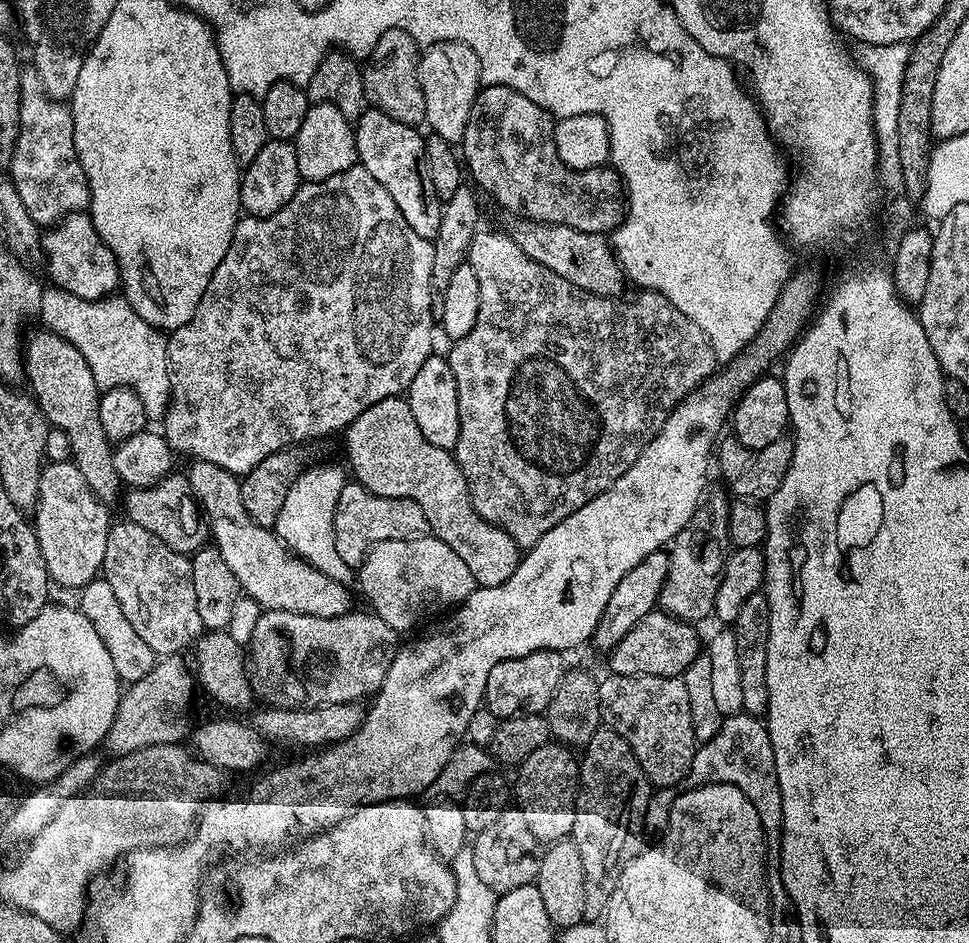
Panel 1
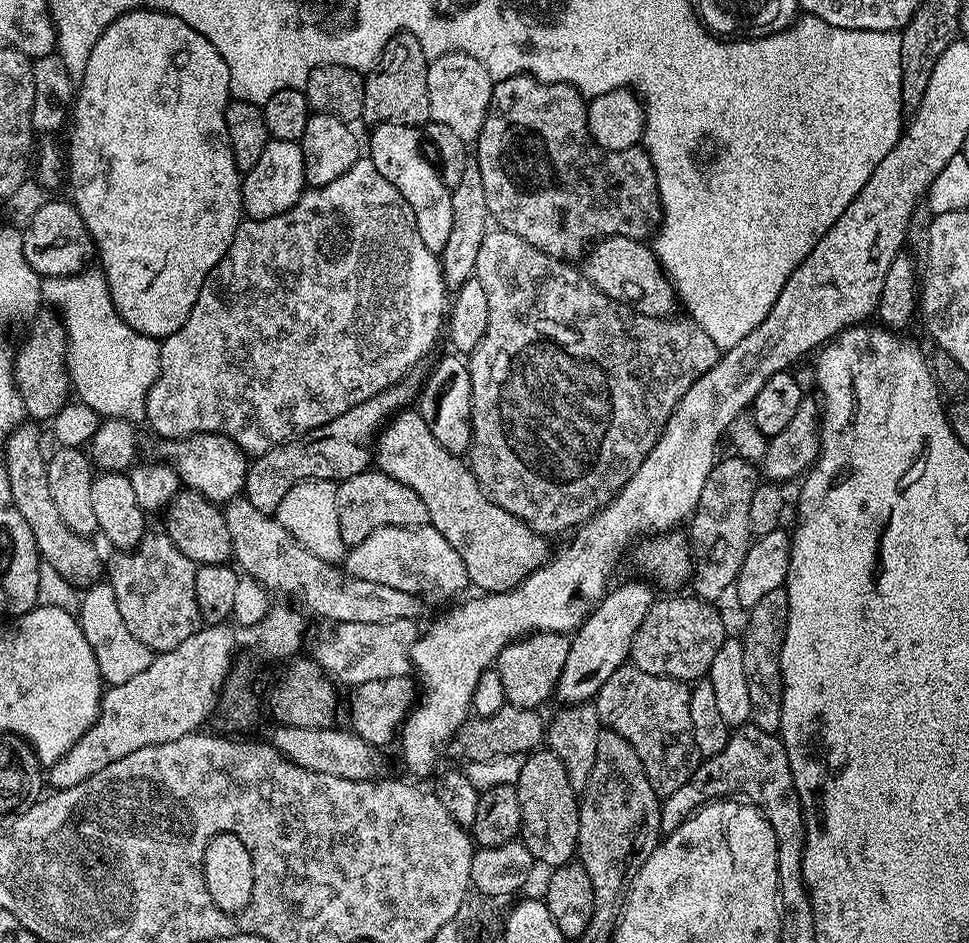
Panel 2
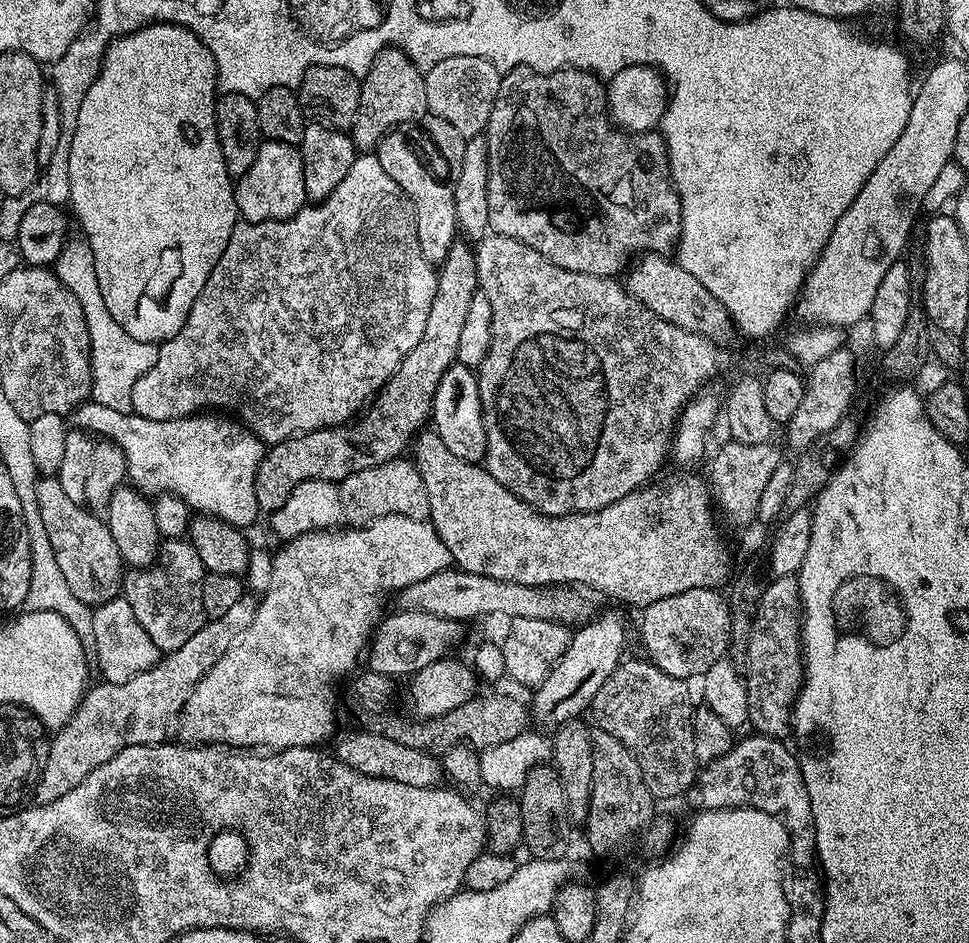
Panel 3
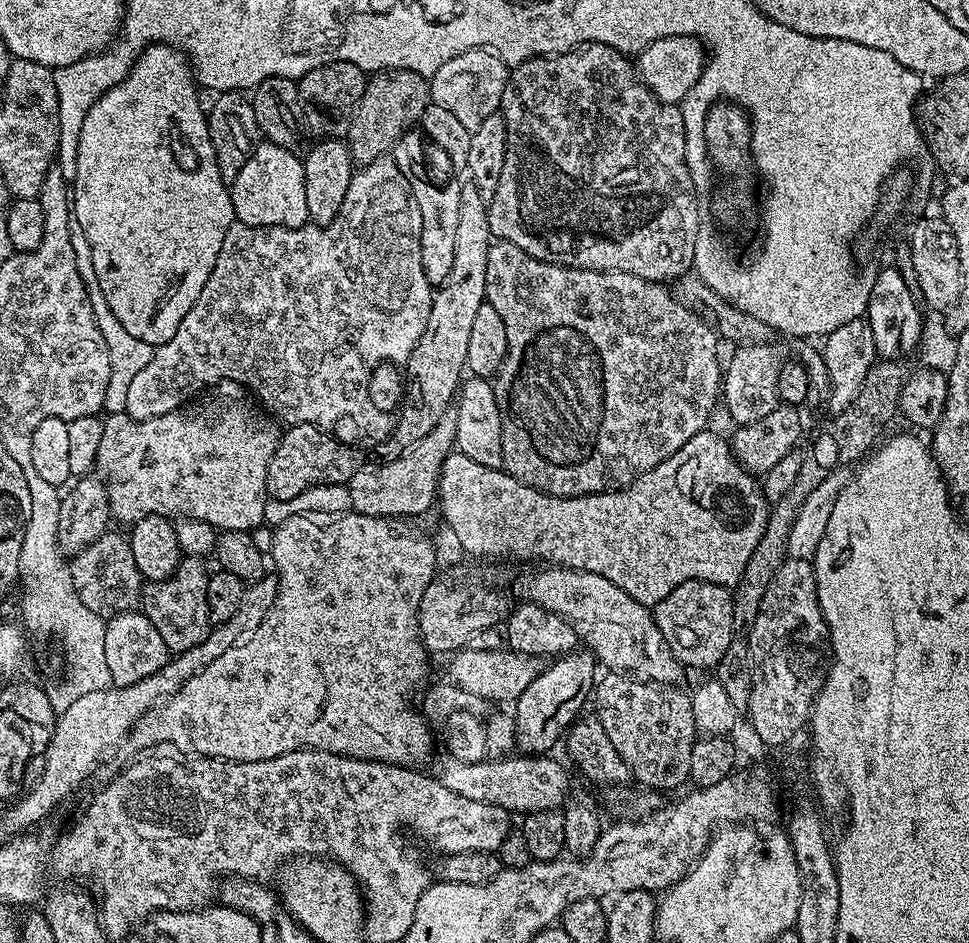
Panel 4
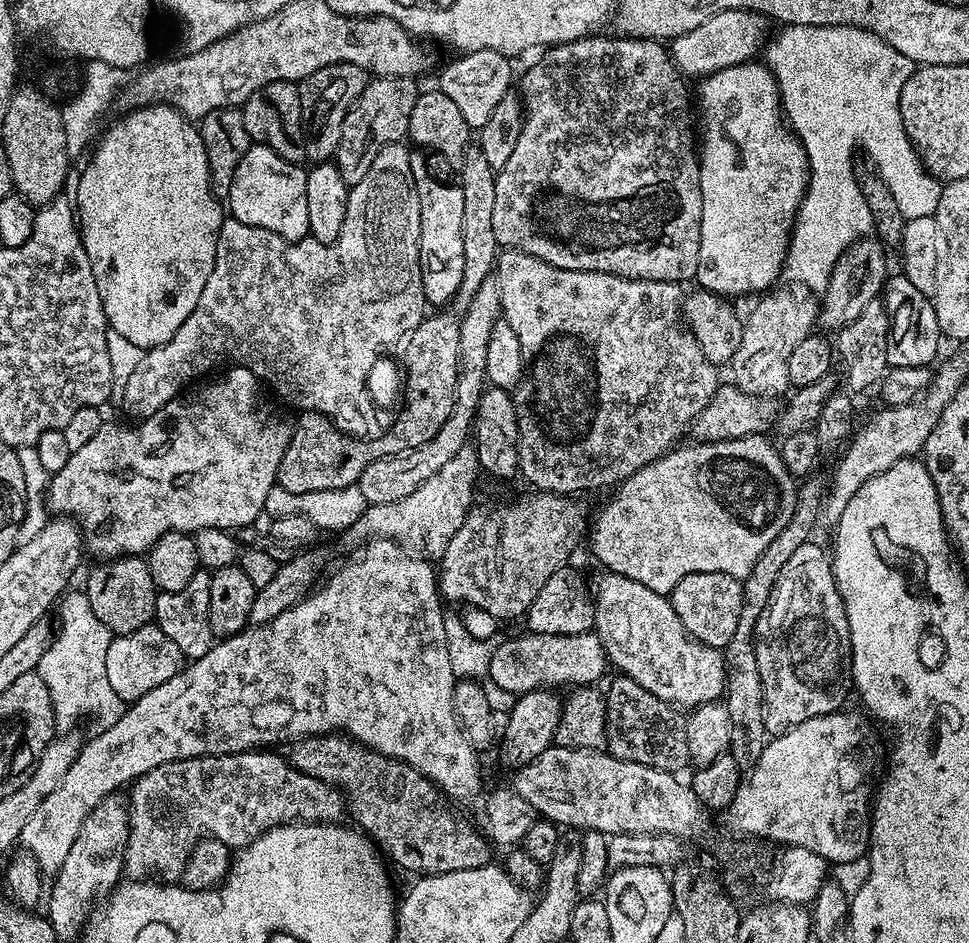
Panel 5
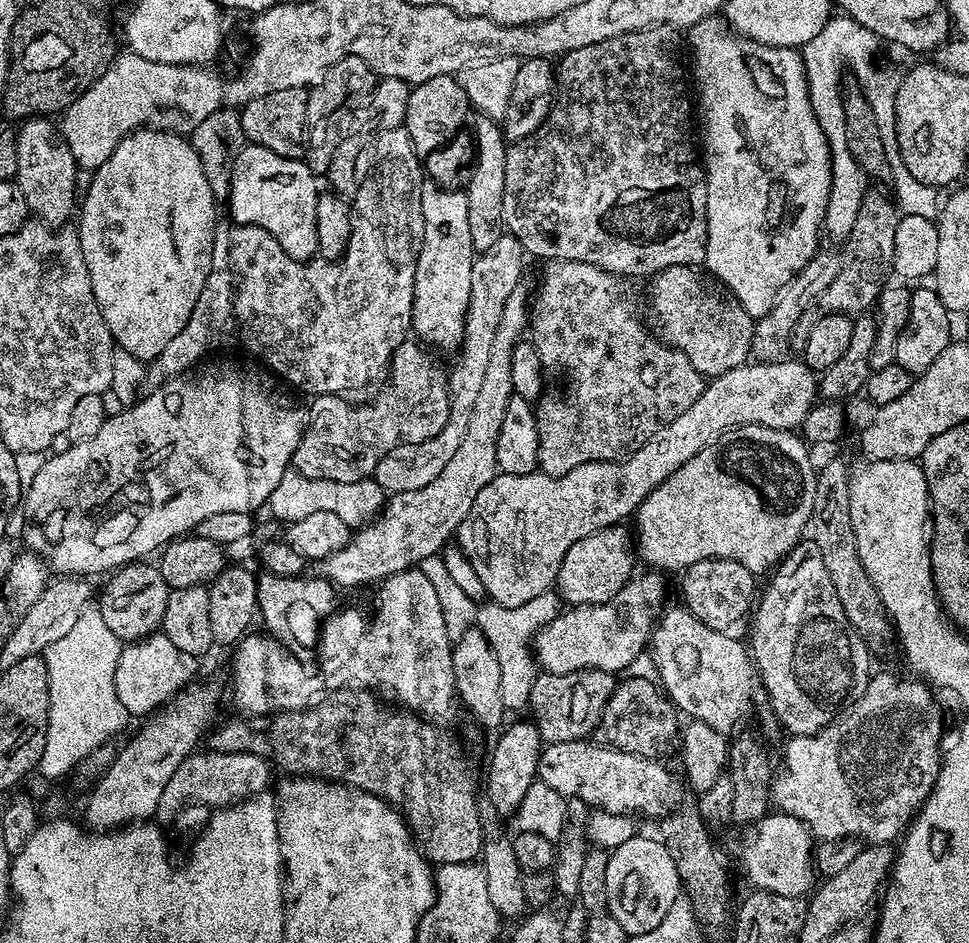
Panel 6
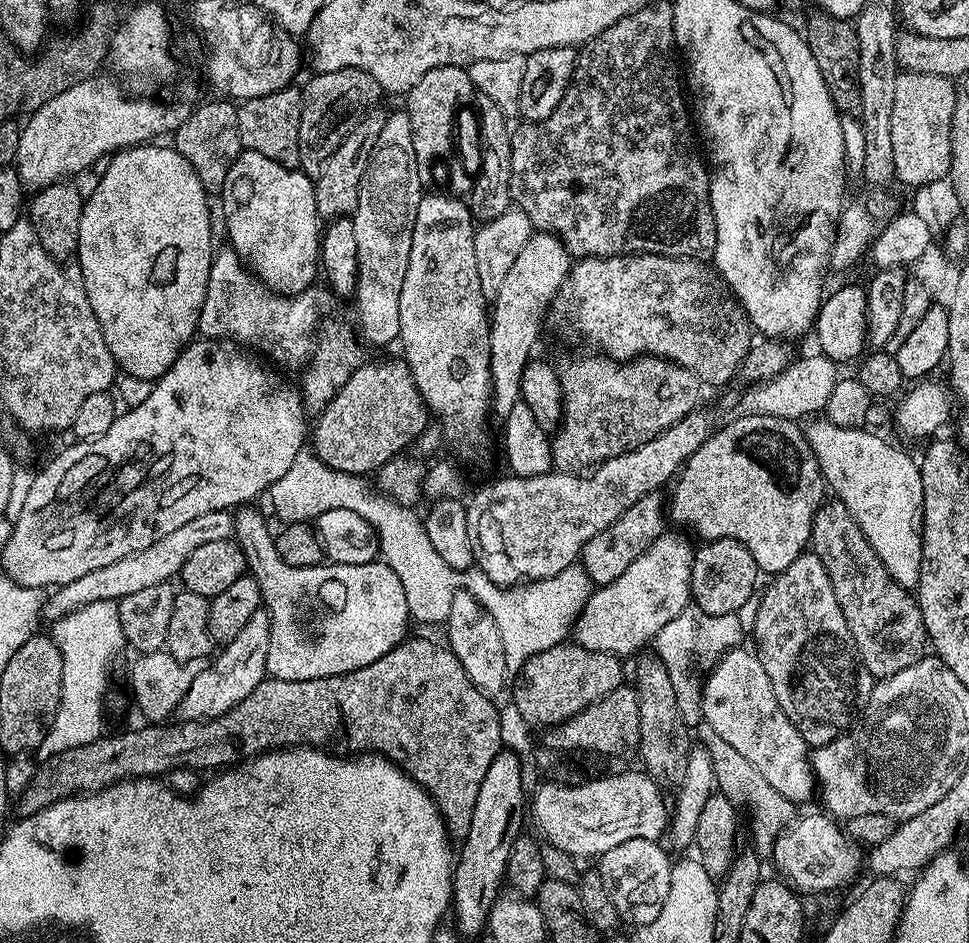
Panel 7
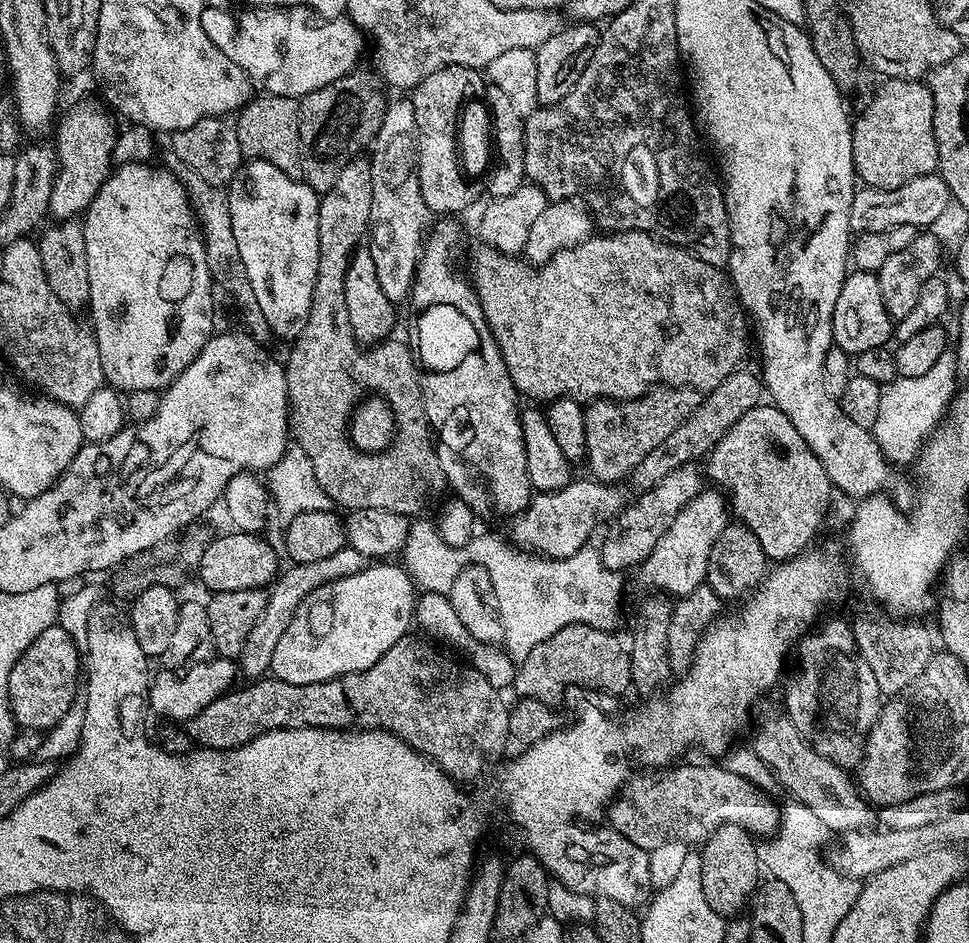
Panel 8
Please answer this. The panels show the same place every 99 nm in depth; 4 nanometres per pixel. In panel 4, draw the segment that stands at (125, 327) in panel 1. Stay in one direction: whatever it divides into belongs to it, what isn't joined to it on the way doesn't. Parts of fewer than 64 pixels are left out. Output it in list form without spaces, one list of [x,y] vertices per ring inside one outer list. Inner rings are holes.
[[[72,216],[70,222],[70,247],[74,250],[74,258],[78,262],[78,274],[82,274],[84,285],[90,298],[90,306],[94,310],[94,318],[98,322],[98,330],[102,330],[102,338],[106,338],[106,350],[110,356],[110,384],[106,386],[106,398],[103,411],[108,414],[120,414],[126,406],[126,393],[130,391],[130,382],[141,370],[146,370],[146,362],[150,362],[154,348],[153,345],[134,338],[124,327],[118,318],[114,318],[114,310],[106,306],[106,298],[96,281],[94,274],[94,258],[90,258],[90,241],[82,230],[78,218]]]

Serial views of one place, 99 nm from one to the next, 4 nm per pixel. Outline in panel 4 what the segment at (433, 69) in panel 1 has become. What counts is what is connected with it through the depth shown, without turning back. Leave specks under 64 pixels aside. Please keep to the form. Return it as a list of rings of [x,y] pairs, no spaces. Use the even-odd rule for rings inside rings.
[[[489,49],[466,50],[450,58],[450,62],[442,62],[442,66],[438,66],[438,70],[430,78],[431,103],[446,106],[446,110],[451,110],[457,116],[458,122],[466,126],[466,130],[478,130],[484,119],[500,111],[502,90],[508,81],[509,71],[509,65]]]

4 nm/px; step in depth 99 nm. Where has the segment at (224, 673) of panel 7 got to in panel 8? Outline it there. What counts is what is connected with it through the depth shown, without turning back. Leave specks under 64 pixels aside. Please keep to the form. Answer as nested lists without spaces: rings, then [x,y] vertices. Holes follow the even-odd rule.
[[[347,546],[339,548],[327,558],[285,567],[271,585],[266,610],[262,610],[262,618],[258,618],[258,622],[254,624],[254,630],[250,632],[250,638],[246,638],[246,646],[242,646],[238,657],[239,671],[243,675],[245,672],[246,675],[252,676],[248,678],[263,677],[271,669],[274,646],[278,646],[278,641],[282,639],[282,633],[286,630],[290,618],[294,618],[294,610],[298,610],[302,598],[306,598],[318,586],[326,586],[326,582],[334,582],[350,574],[358,574],[364,567],[366,567],[365,556]]]

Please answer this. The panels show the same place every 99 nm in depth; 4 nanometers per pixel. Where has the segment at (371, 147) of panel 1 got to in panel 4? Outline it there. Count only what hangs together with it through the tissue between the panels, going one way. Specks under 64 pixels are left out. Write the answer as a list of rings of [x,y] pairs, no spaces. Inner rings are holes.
[[[409,130],[403,132],[403,134],[394,142],[390,155],[392,157],[392,161],[396,163],[396,165],[402,169],[405,176],[407,176],[408,181],[410,182],[410,190],[414,194],[414,202],[418,202],[418,214],[422,214],[422,270],[426,270],[426,278],[430,283],[434,286],[439,286],[444,283],[446,274],[450,274],[450,269],[454,266],[454,237],[458,234],[458,202],[460,201],[460,184],[454,182],[454,184],[446,185],[445,188],[443,188],[440,184],[432,184],[431,178],[428,177],[428,168],[424,165],[424,144],[426,148],[425,137],[421,135],[419,131]]]

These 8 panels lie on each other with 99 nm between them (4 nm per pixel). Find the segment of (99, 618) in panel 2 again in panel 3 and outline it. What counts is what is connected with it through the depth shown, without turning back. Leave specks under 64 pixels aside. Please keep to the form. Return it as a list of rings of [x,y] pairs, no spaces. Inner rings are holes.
[[[123,595],[108,600],[105,604],[97,604],[92,608],[92,638],[91,647],[96,647],[94,652],[94,664],[100,667],[100,672],[109,684],[121,684],[130,682],[142,670],[150,670],[160,661],[161,652],[154,642],[150,642],[150,634],[138,626],[138,618],[134,618],[134,612],[130,610],[130,602],[126,602]]]

